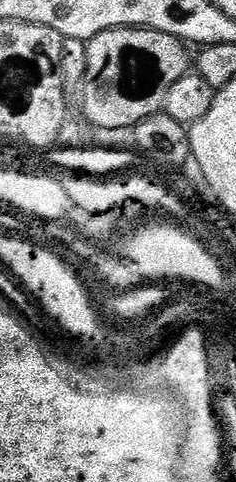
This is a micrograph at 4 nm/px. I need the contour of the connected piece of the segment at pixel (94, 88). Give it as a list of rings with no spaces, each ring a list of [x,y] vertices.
[[[114,28],[97,34],[86,41],[87,73],[83,75],[83,114],[91,124],[99,128],[134,129],[145,118],[164,111],[163,103],[173,86],[182,76],[188,75],[193,68],[193,56],[188,45],[175,36],[161,34],[148,28]]]

